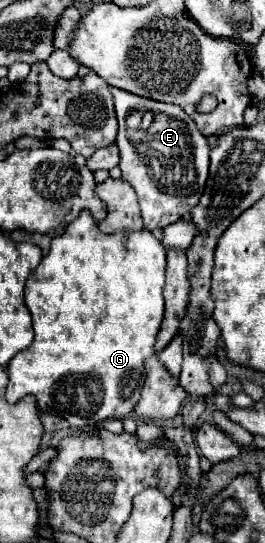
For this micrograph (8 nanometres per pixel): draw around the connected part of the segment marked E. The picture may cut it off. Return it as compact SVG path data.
M110 88L110 90L114 96L114 104L116 104L116 116L120 122L116 146L120 148L122 178L128 184L132 184L138 194L144 228L148 228L148 230L166 228L168 224L180 220L182 214L190 212L204 192L204 184L208 178L208 164L210 164L208 140L206 140L206 136L200 134L200 130L196 128L192 118L186 116L178 106L132 96L130 92L124 92L118 88Z

